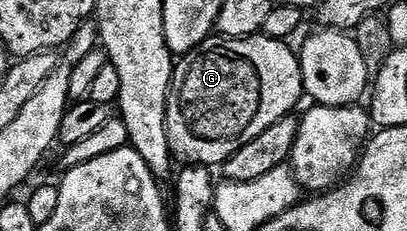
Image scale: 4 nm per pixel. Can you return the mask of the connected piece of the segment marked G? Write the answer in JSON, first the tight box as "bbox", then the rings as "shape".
{"bbox":[166,35,303,167],"shape":[[[265,35],[252,37],[211,36],[198,49],[181,54],[177,58],[170,84],[168,107],[166,108],[166,130],[168,147],[190,167],[221,166],[240,147],[252,143],[272,123],[281,117],[293,114],[298,100],[303,100],[302,63],[297,52],[289,49],[286,41],[277,41]]]}

